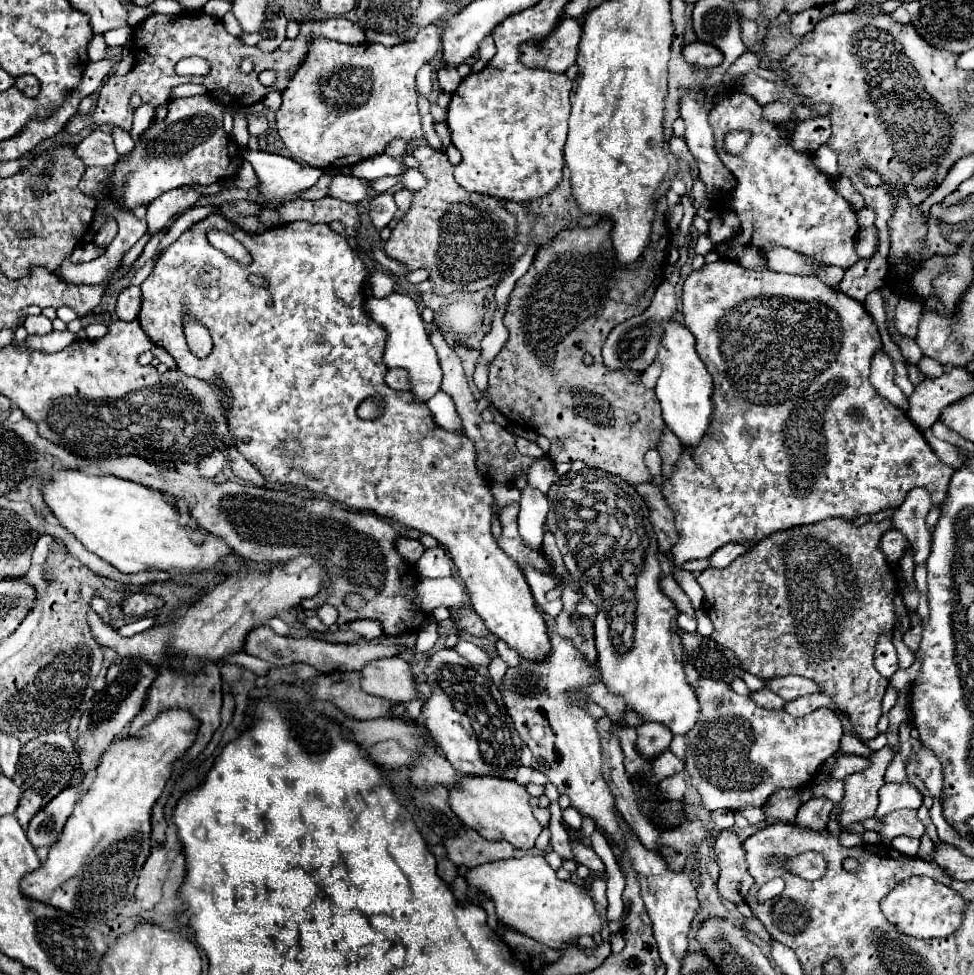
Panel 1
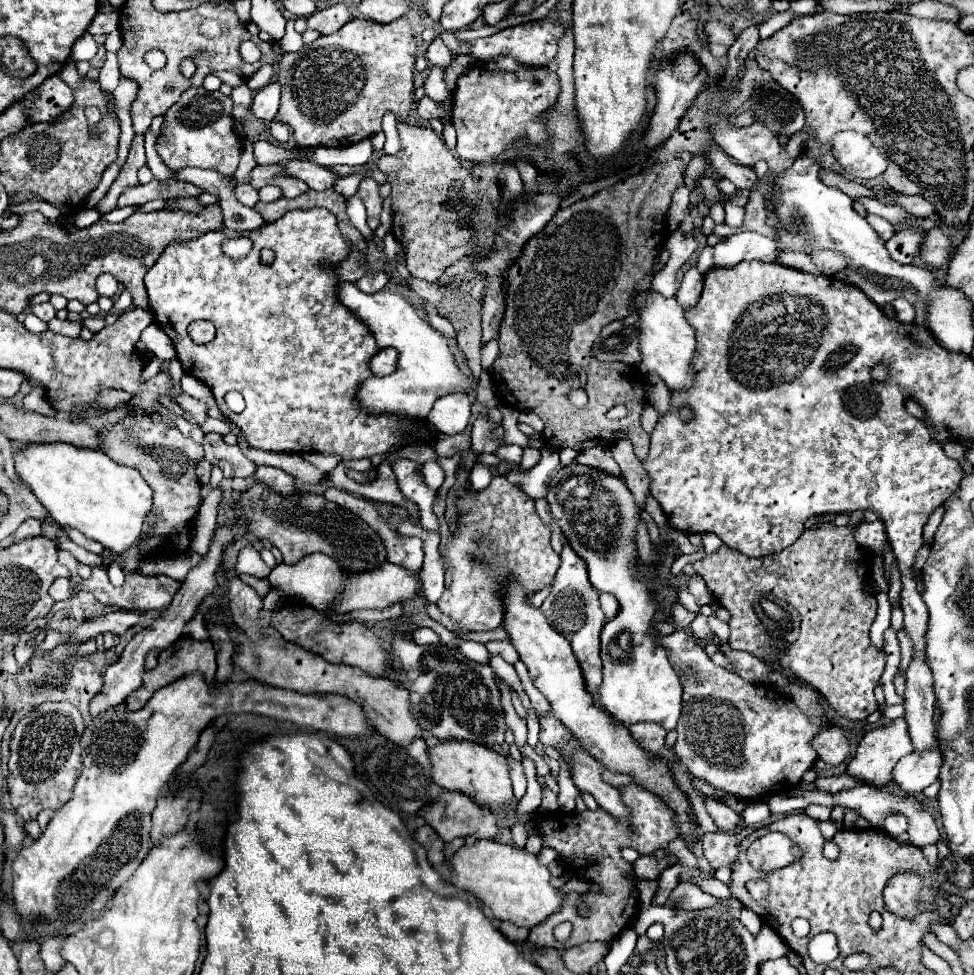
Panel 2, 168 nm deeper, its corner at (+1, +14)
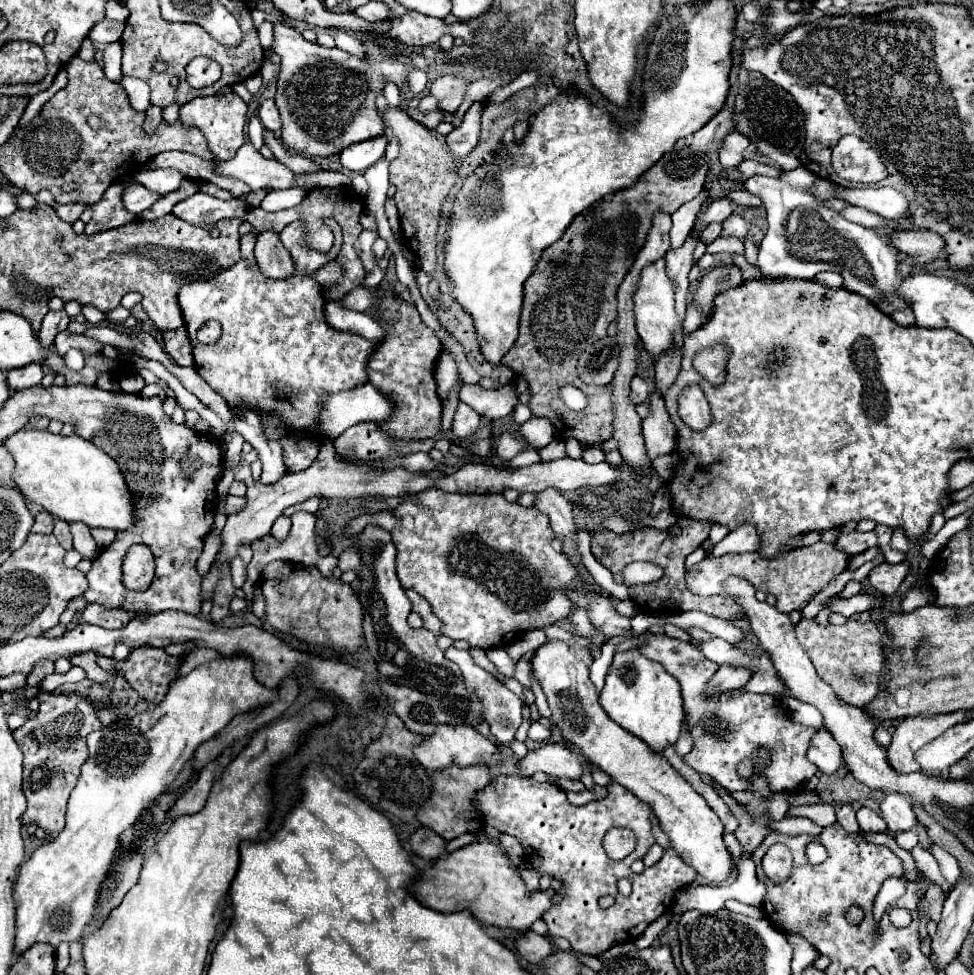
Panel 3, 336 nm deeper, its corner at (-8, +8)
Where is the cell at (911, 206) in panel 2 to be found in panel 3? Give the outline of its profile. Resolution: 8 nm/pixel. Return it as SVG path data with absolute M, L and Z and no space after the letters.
M835 187L835 197L857 207L865 207L885 219L901 219L907 213L907 201L903 199L903 193L883 187L883 189L873 189L873 187Z

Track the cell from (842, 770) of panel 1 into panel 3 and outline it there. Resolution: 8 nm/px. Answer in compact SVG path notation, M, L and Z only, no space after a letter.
M817 731L811 739L811 745L807 749L807 759L817 765L821 773L833 775L843 765L843 755L839 743L833 739L827 731Z

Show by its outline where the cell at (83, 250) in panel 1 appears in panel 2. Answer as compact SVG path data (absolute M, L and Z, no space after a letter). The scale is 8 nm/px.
M124 207L124 209L114 209L114 211L106 213L106 215L102 215L100 221L106 221L106 223L120 223L120 221L128 219L130 215L132 215L132 209L130 209L130 207Z

